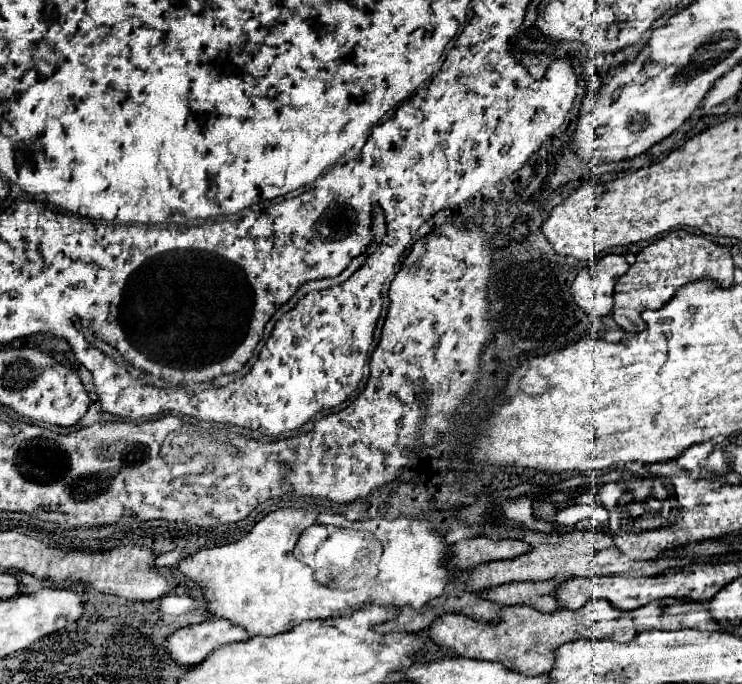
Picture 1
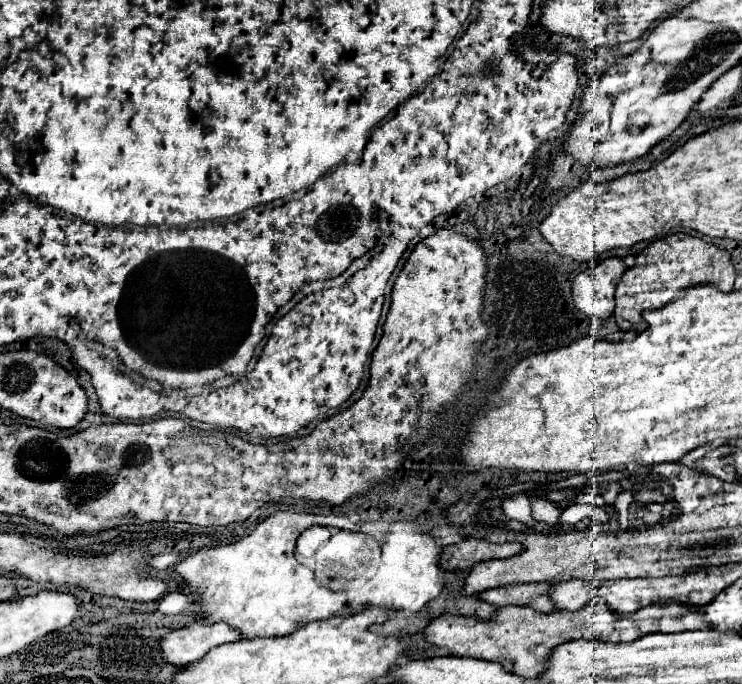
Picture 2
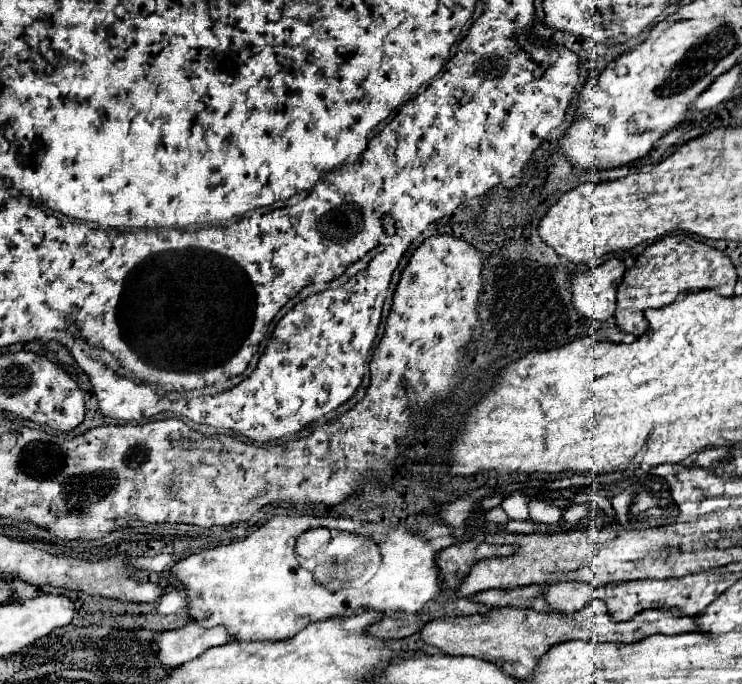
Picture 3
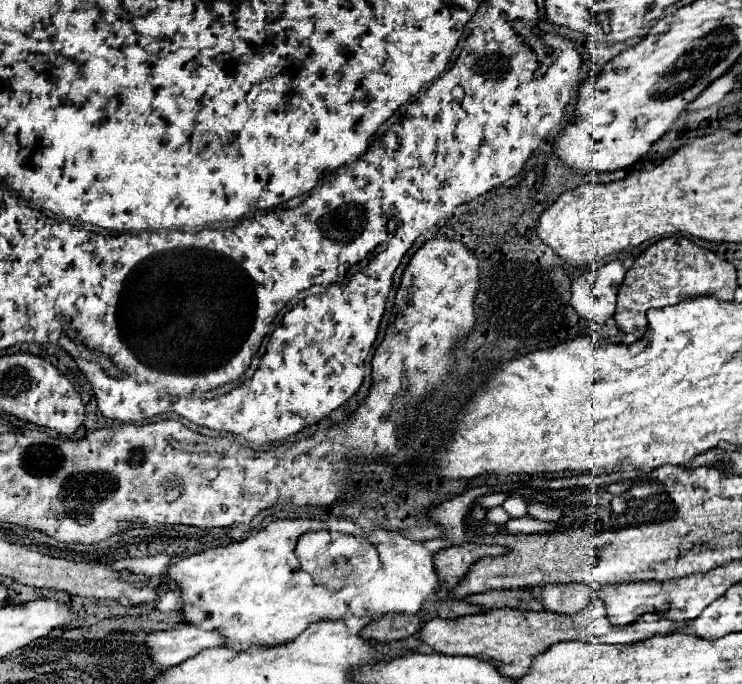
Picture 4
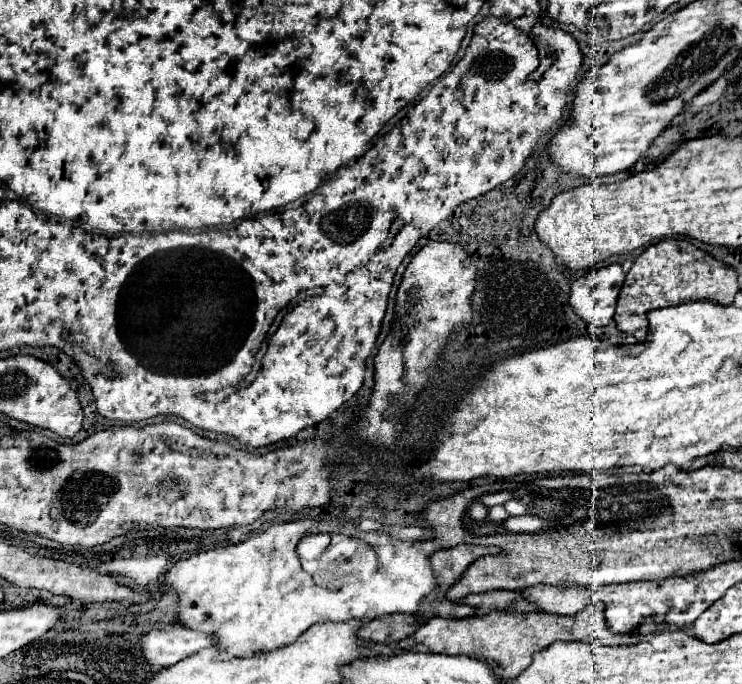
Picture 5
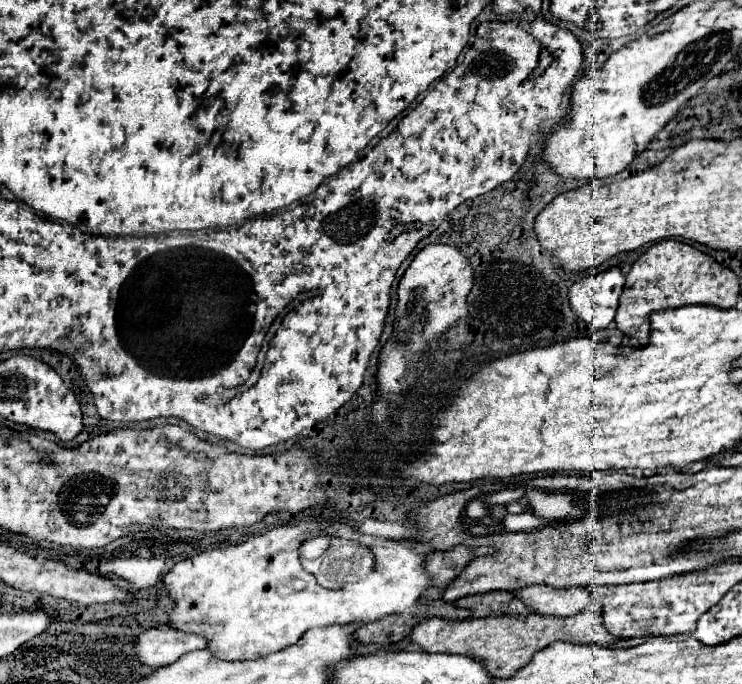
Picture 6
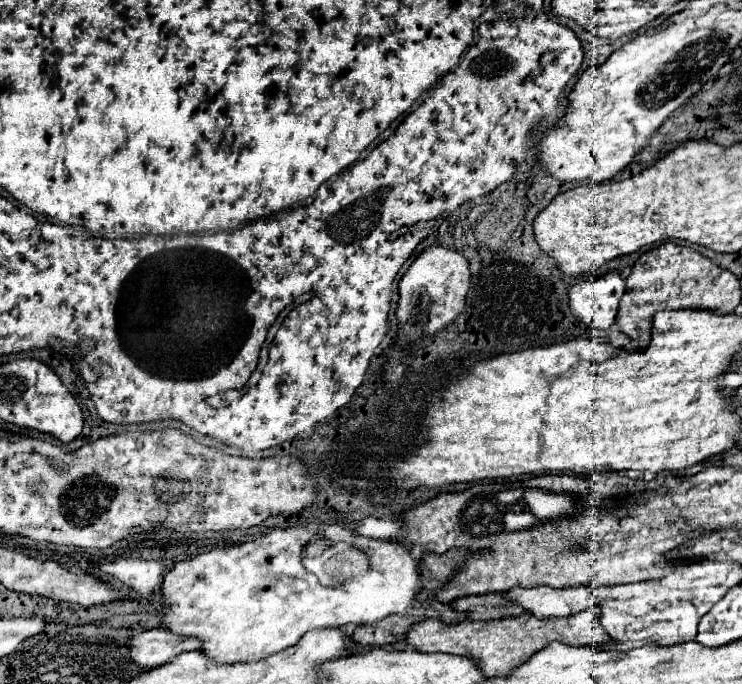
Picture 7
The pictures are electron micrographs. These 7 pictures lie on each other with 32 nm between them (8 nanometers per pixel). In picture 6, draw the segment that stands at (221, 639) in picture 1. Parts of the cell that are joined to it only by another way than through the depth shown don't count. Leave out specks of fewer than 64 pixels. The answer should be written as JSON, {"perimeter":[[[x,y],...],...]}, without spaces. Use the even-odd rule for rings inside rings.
{"perimeter":[[[170,626],[146,630],[134,640],[134,644],[136,644],[134,652],[138,660],[150,668],[166,666],[178,660],[186,652],[206,648],[206,640],[202,636],[178,632]]]}

